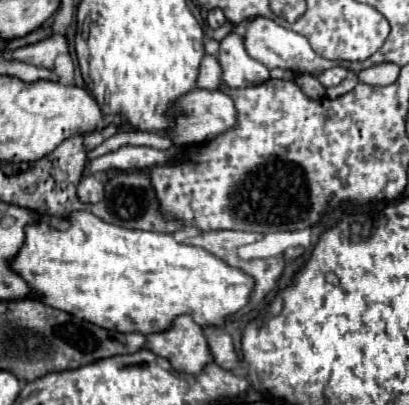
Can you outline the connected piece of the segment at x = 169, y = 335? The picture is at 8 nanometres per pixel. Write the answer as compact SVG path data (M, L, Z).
M189 315L175 317L169 329L147 335L145 347L157 353L157 357L169 359L173 369L179 373L197 375L213 361L201 327Z

